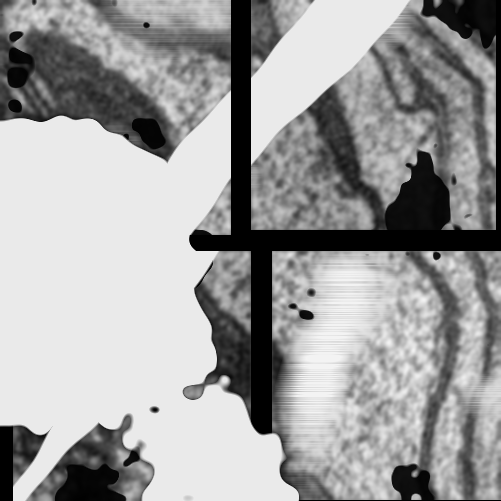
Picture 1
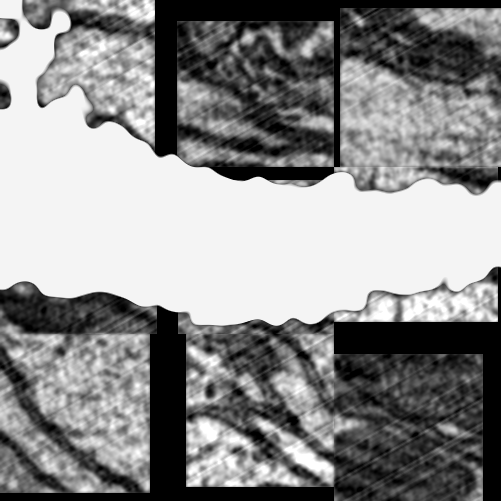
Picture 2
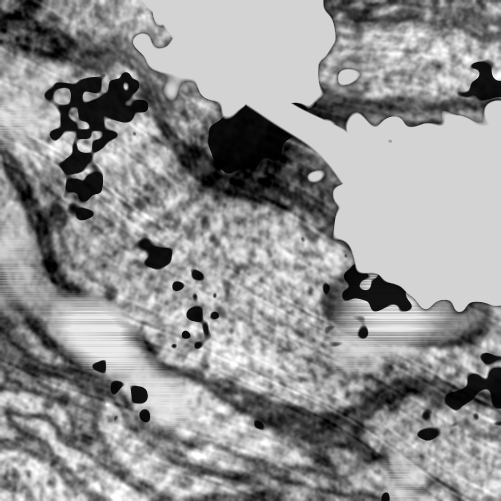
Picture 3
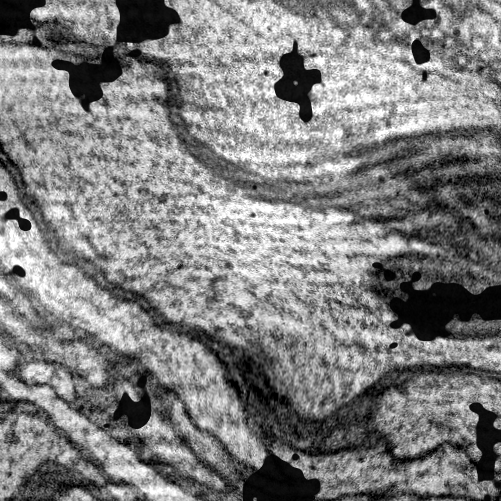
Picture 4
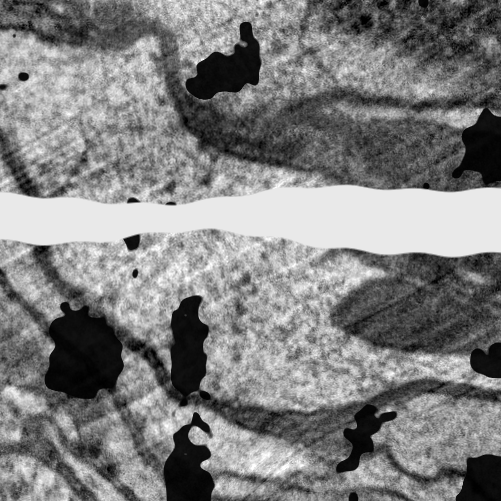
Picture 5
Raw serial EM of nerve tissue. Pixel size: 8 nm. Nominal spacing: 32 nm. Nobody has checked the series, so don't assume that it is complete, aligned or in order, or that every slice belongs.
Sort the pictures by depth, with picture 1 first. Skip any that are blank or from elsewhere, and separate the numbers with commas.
1, 2, 5, 3, 4

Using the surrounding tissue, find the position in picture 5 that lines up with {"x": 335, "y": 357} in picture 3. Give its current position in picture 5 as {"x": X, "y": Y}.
{"x": 344, "y": 360}

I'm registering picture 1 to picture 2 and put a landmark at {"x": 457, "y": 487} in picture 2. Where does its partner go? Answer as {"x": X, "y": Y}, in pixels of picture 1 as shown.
{"x": 36, "y": 39}

